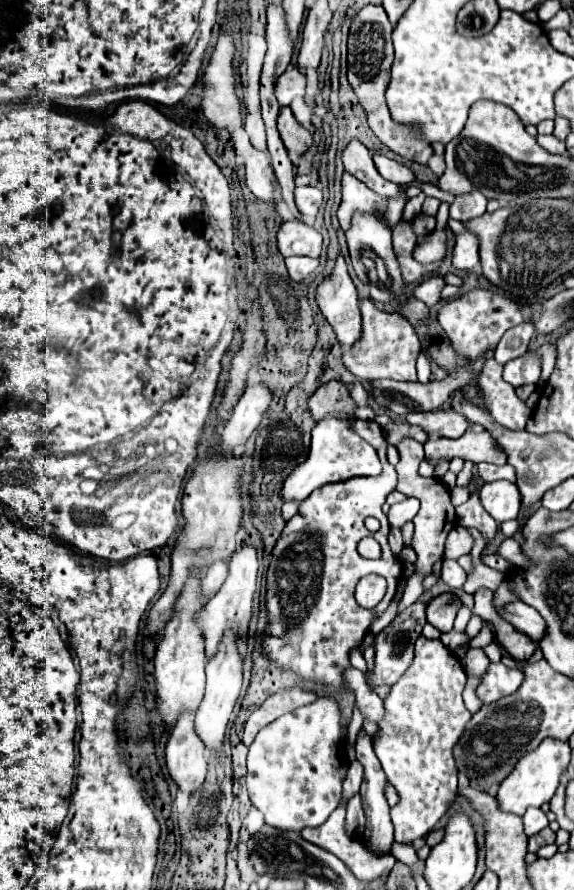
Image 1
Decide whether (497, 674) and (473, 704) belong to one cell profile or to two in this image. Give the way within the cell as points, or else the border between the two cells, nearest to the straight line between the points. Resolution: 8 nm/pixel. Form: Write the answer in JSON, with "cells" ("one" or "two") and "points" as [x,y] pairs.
{"cells":"two","points":[[480,680],[479,686],[476,690],[476,694],[478,695],[478,698],[482,701],[483,705]]}

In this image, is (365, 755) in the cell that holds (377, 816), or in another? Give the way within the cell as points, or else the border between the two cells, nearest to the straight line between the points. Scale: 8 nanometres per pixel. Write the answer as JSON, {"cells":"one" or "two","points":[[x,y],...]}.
{"cells":"one","points":[[373,785]]}

